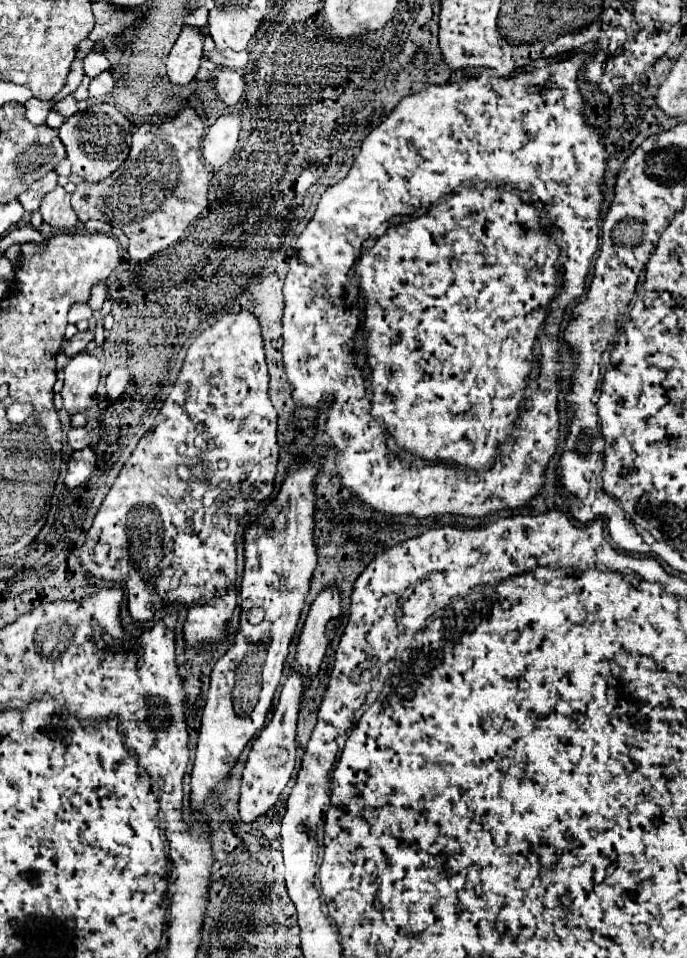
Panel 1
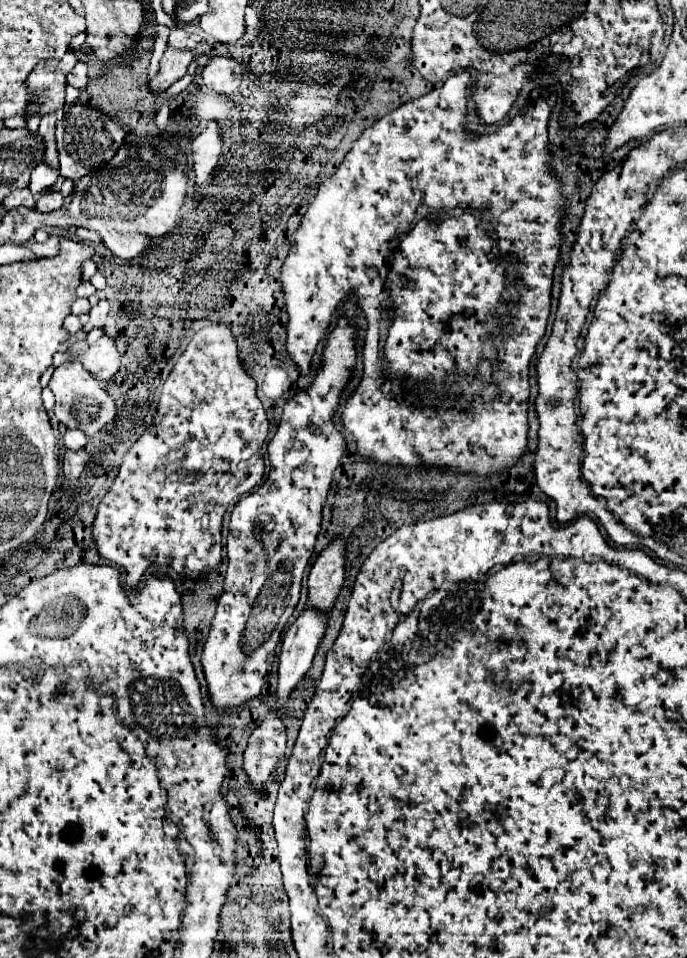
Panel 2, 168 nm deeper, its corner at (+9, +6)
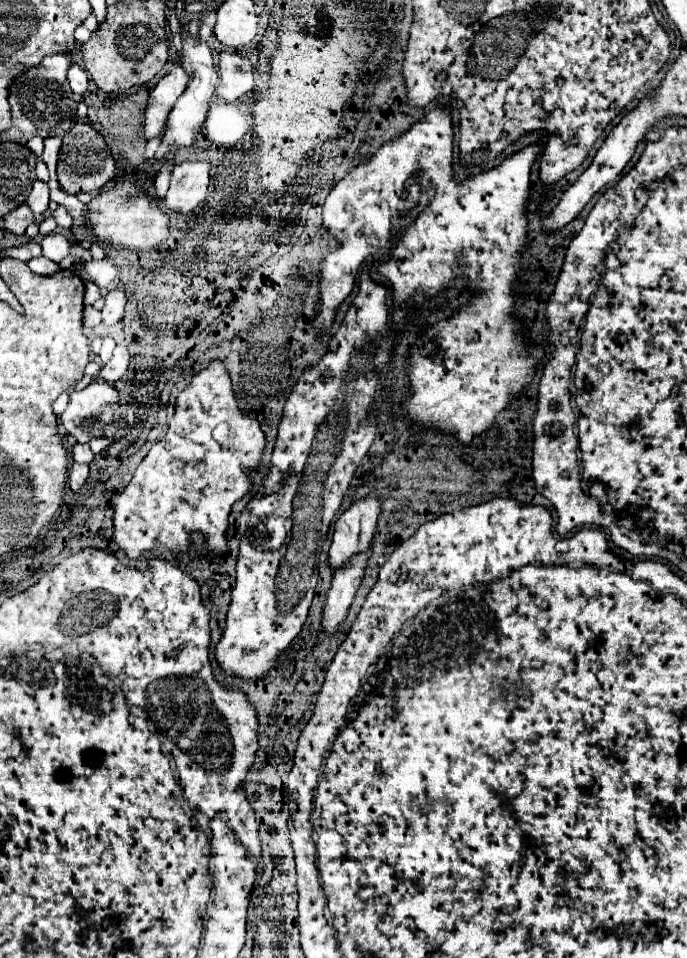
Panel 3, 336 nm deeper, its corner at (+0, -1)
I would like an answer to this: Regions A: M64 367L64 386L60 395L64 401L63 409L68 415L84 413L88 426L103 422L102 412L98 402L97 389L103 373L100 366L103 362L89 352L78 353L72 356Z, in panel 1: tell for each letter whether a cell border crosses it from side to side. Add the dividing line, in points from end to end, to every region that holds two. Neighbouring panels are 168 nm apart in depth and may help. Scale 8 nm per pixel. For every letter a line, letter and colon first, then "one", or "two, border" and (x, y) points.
A: one

